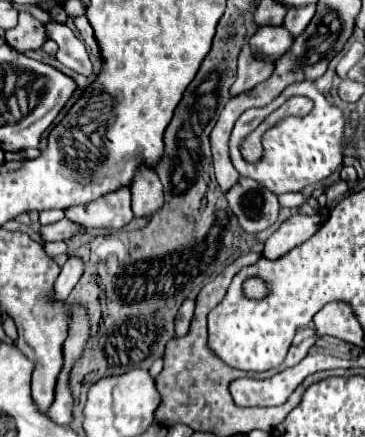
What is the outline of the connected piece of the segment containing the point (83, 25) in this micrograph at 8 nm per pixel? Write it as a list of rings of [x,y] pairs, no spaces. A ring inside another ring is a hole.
[[[77,17],[77,19],[75,19],[75,25],[77,25],[77,29],[79,29],[81,37],[83,37],[83,43],[87,43],[87,45],[89,45],[89,49],[91,49],[91,53],[99,59],[99,63],[103,63],[103,57],[101,57],[101,47],[99,47],[99,43],[97,43],[95,35],[93,35],[93,29],[91,29],[89,21],[87,21],[85,17]]]

